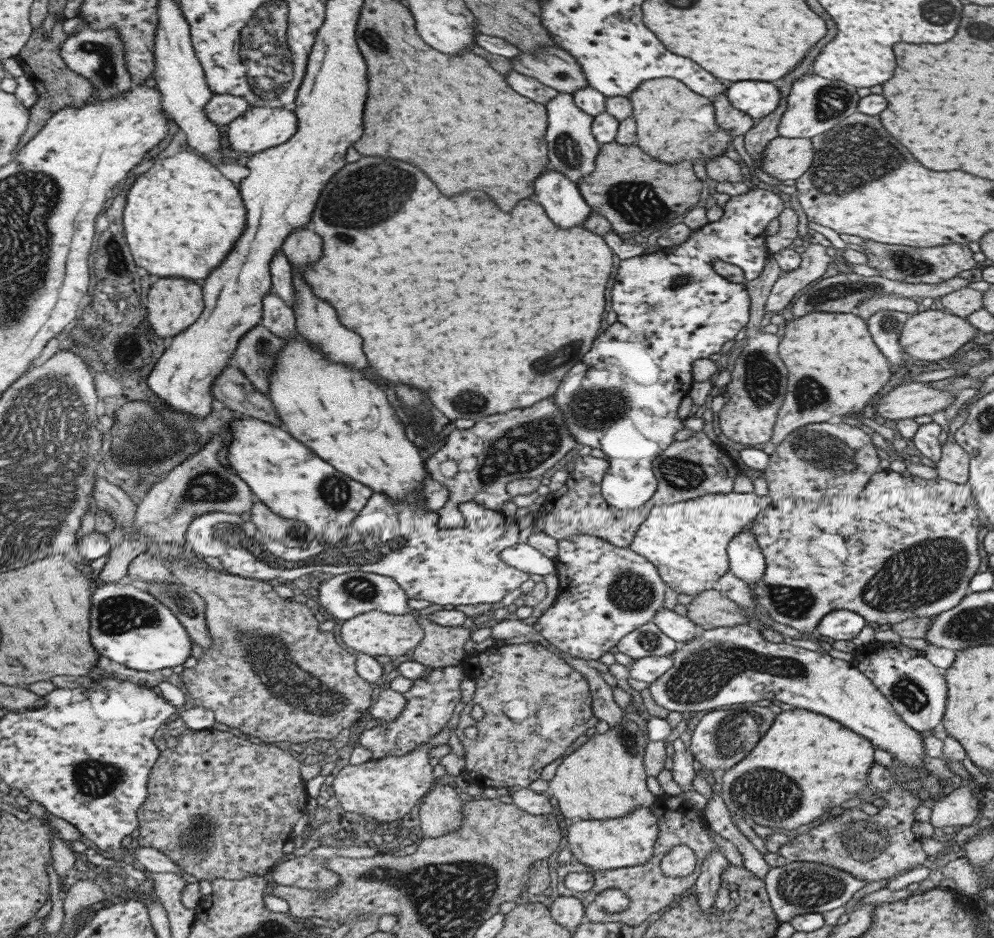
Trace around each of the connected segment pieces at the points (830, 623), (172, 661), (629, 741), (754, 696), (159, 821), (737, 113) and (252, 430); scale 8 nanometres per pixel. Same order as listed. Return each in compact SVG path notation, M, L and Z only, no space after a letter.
M840 609L826 614L816 630L821 636L834 640L852 640L867 625L865 618L857 612Z
M127 580L94 587L89 619L92 646L128 668L158 672L180 666L190 656L192 640L184 625L160 600Z
M624 719L603 734L596 733L585 744L558 762L556 774L549 781L552 796L558 801L562 818L575 820L608 820L622 818L638 806L654 805L656 796L646 787L643 763L649 738L636 722Z
M749 623L700 631L696 638L678 644L678 648L669 656L673 665L649 684L650 696L654 698L656 704L666 710L681 713L713 711L727 704L730 706L730 704L755 703L758 700L779 700L798 709L823 714L840 722L846 728L867 738L875 748L887 750L898 758L898 762L912 770L924 768L922 756L925 754L925 748L921 741L923 736L900 718L896 709L874 683L850 662L834 658L828 653L796 647L784 641L768 642L762 636L761 630Z
M184 727L178 744L162 751L152 767L146 801L137 811L138 845L162 852L198 881L269 876L310 798L300 778L301 759L274 744L254 744L239 733Z
M724 94L715 96L715 98L712 98L712 102L715 106L718 126L730 136L742 136L755 125L756 121L748 114L743 114L741 110L734 108Z
M257 418L232 420L227 433L231 436L226 448L230 468L246 482L258 500L282 518L316 526L320 530L324 530L324 524L332 522L340 522L340 528L346 528L353 524L373 493L369 486L346 478L346 474L318 458L288 432Z

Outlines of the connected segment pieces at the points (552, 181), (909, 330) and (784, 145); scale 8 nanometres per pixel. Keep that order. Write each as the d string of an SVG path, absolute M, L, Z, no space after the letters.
M546 170L540 174L534 190L546 214L562 228L581 226L581 222L593 212L578 185L556 170Z
M923 309L908 317L908 322L902 327L900 334L900 346L912 359L917 358L931 363L944 359L952 360L952 356L977 334L978 328L972 326L966 317L948 314L944 310Z
M778 135L761 152L759 166L772 178L796 180L804 174L814 158L810 138L786 138Z

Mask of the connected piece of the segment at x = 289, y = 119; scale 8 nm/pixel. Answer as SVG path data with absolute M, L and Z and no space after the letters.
M249 105L248 110L226 126L226 137L237 151L260 153L281 145L297 131L294 110Z

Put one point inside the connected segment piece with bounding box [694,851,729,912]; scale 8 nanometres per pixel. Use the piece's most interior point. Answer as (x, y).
(708, 884)

